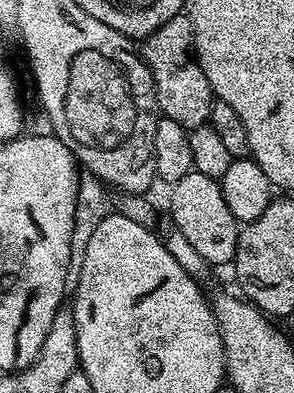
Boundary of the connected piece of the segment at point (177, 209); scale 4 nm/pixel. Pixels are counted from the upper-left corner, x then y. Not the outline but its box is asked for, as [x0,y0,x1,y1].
[169,170,239,265]

